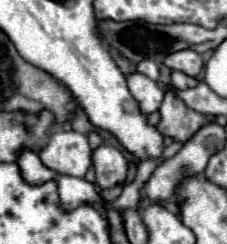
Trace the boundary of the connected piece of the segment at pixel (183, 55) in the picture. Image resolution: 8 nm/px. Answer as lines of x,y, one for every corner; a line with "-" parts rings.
180,50
180,52
172,52
164,58
164,64
170,68
170,70
180,70
188,76
198,76
202,72
202,58
200,54
196,54
194,50

